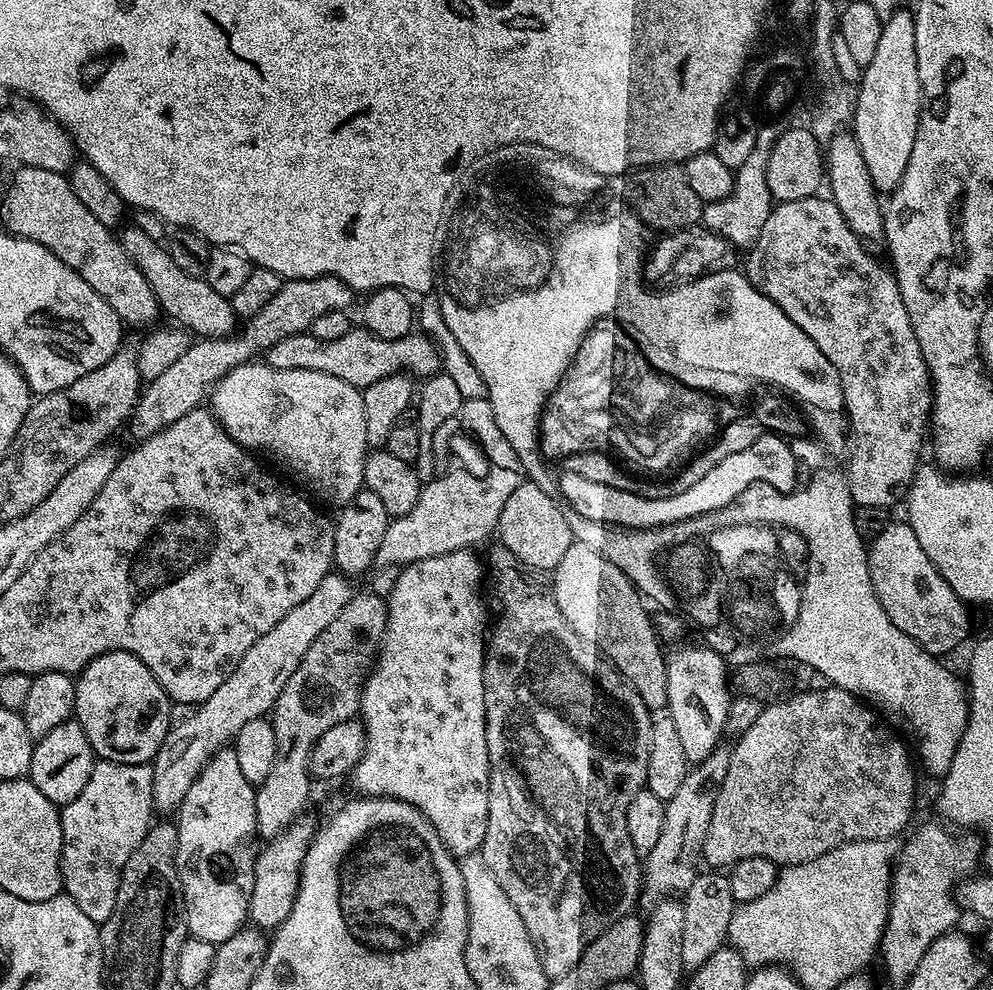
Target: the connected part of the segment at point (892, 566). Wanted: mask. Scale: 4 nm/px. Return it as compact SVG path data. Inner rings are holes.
M906 522L888 524L867 545L868 569L874 594L886 610L886 618L910 634L931 656L944 658L951 648L956 648L968 636L972 628L969 605L954 590L950 590L946 578L938 574L934 562L926 558L926 552L918 543L914 530Z

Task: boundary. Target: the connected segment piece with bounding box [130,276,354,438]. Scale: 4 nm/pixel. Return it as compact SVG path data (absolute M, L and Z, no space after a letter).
M333 276L284 280L278 294L274 294L274 298L270 298L270 302L266 302L266 306L262 306L258 314L247 317L242 327L231 336L209 340L200 338L189 343L182 358L178 358L169 368L162 370L158 378L147 381L130 417L133 434L136 438L153 436L176 422L178 418L190 414L205 403L206 397L216 387L217 382L230 370L234 370L240 364L255 361L259 352L261 355L270 346L274 346L274 342L282 342L282 338L309 331L318 314L330 314L330 310L342 312L351 309L352 299L352 288Z

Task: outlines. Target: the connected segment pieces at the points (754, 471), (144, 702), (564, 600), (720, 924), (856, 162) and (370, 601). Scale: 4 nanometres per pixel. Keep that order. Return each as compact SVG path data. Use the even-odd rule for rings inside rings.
M760 440L756 448L748 448L748 452L732 456L732 460L724 460L716 472L708 472L704 480L668 498L640 497L572 472L561 471L558 479L559 499L574 506L582 518L603 524L620 524L624 528L661 528L663 524L677 524L679 520L695 521L700 518L700 508L716 508L716 504L728 504L728 500L732 500L732 496L736 496L744 484L752 484L752 480L768 480L768 484L776 484L776 488L792 488L792 456L788 456L788 448L784 448L780 440Z
M107 652L87 664L75 681L74 718L86 730L92 751L100 760L119 764L146 764L155 760L174 723L174 704L142 661L129 652Z
M574 542L570 550L566 550L562 562L558 562L558 566L551 573L550 583L554 598L558 602L558 610L562 610L562 618L566 618L566 622L570 622L570 626L574 626L574 630L578 630L582 638L586 638L586 642L596 645L603 651L612 661L613 666L631 682L634 690L638 690L642 702L649 710L663 709L668 702L664 661L666 652L658 639L653 617L650 612L648 616L647 610L644 609L645 601L636 587L628 581L626 574L622 574L622 570L618 570L614 562L606 562L606 558L598 554L598 550L590 550L590 546L582 546Z
M716 870L697 871L696 877L682 894L684 921L682 922L682 962L689 973L698 970L714 950L725 947L732 911L738 901L732 897L727 875Z
M851 134L836 135L826 146L826 188L829 188L830 199L842 210L846 226L865 242L884 239L884 210L881 193L876 191L870 170L866 170L866 161L862 159L862 150L856 137Z
M371 590L357 591L350 602L342 606L338 618L314 638L310 650L306 650L306 658L298 662L298 670L294 670L290 682L282 686L282 694L278 694L278 702L270 713L276 743L274 766L270 766L270 774L266 774L263 784L256 788L256 830L261 837L282 834L301 819L300 811L307 806L314 785L308 771L314 742L318 742L330 726L338 726L338 722L351 720L359 713L362 685L380 650L387 617L385 597Z

